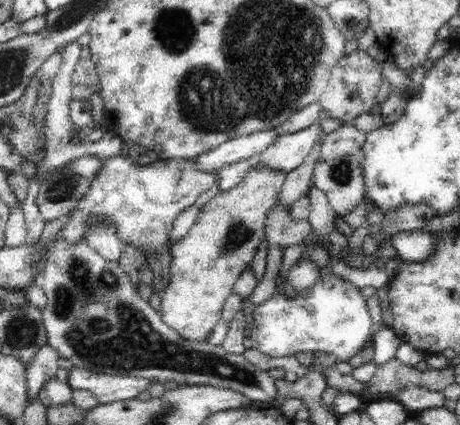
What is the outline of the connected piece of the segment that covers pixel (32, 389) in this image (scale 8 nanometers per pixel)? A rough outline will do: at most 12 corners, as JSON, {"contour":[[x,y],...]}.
{"contour":[[48,343],[26,367],[26,401],[56,377],[59,358]]}

